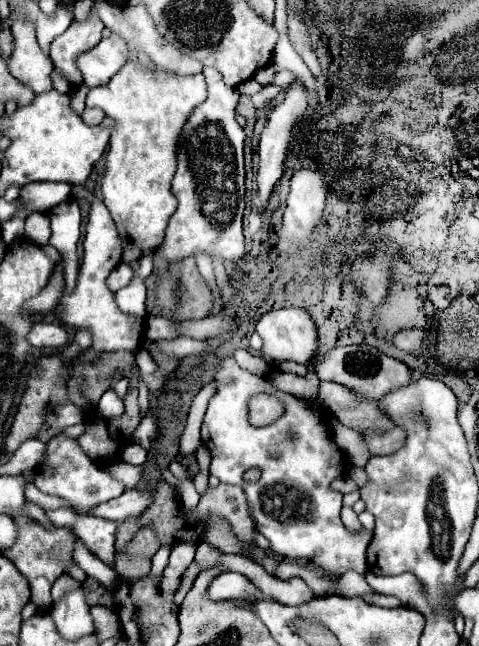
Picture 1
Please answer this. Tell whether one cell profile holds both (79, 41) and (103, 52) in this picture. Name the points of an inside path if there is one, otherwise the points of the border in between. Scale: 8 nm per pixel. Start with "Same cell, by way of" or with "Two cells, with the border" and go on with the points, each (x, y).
Two cells, with the border (84, 84), (81, 71), (76, 65), (76, 57), (80, 53), (94, 48), (102, 40), (102, 37)

